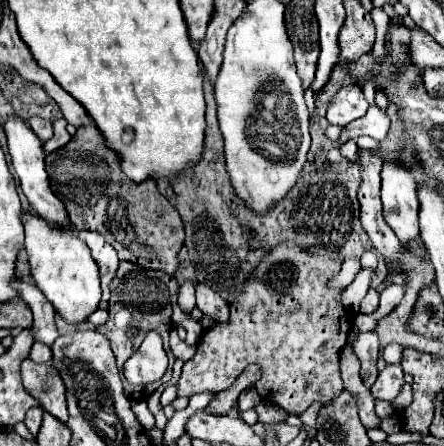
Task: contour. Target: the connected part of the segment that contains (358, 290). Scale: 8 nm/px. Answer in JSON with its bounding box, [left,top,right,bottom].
[342,268,374,314]

